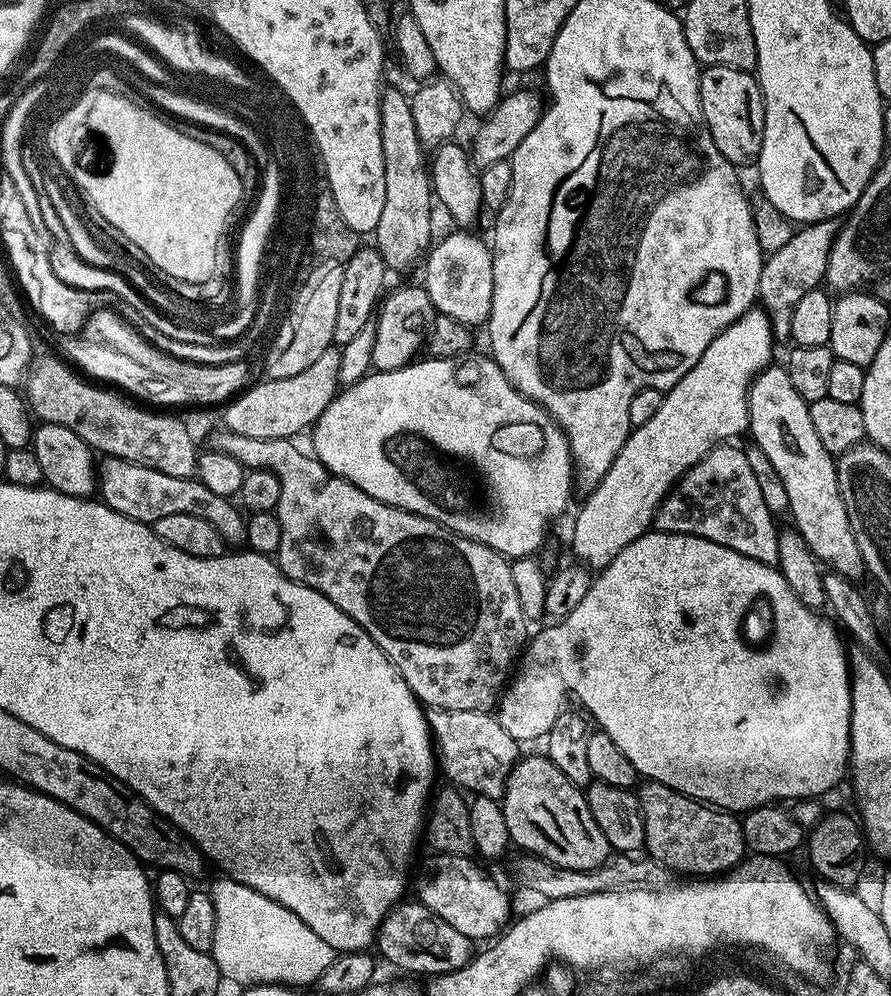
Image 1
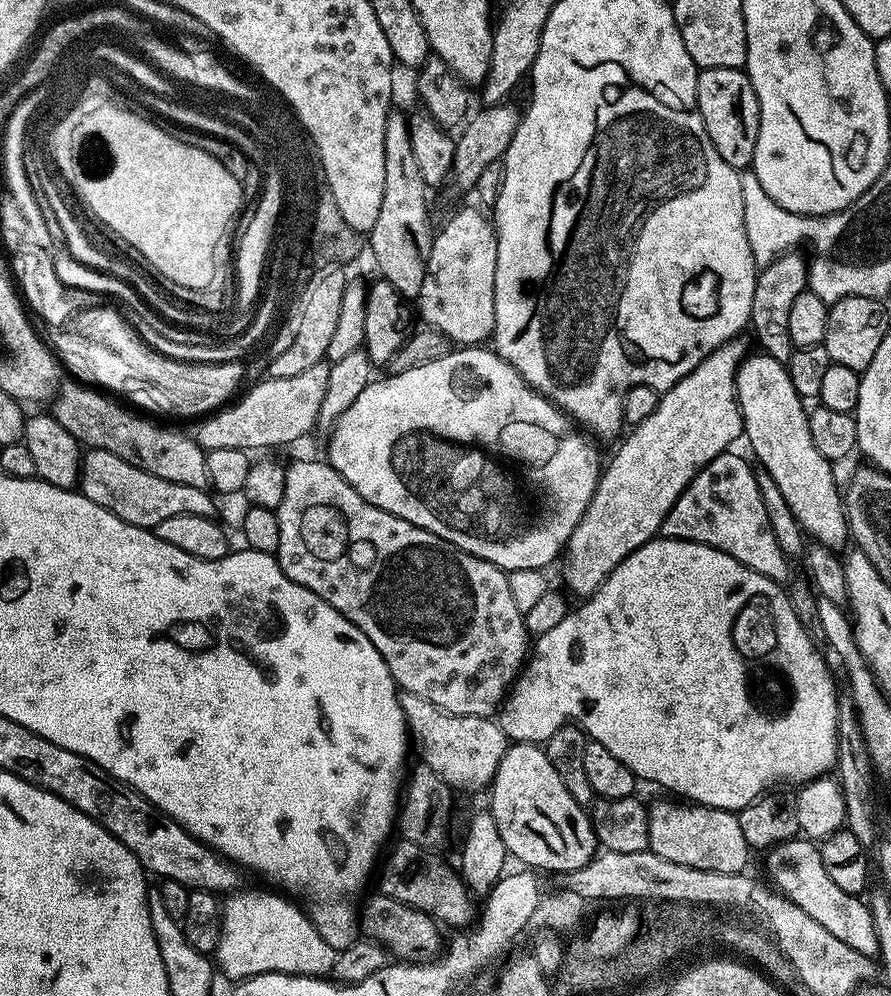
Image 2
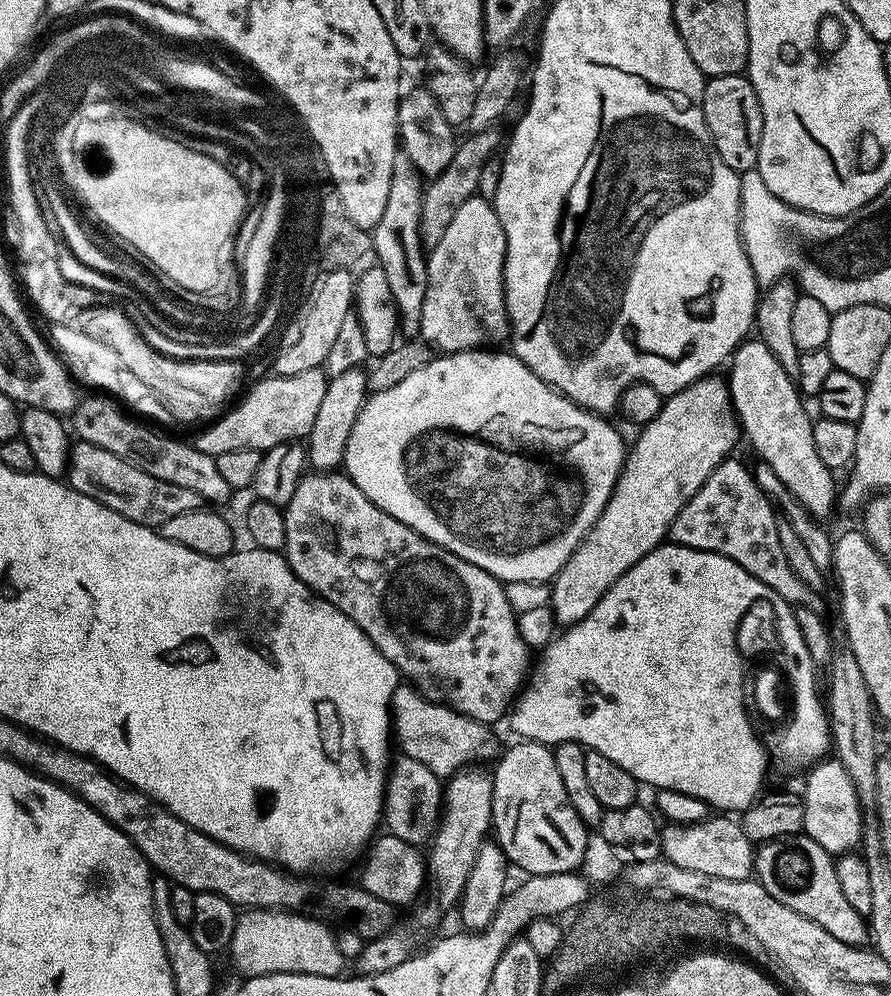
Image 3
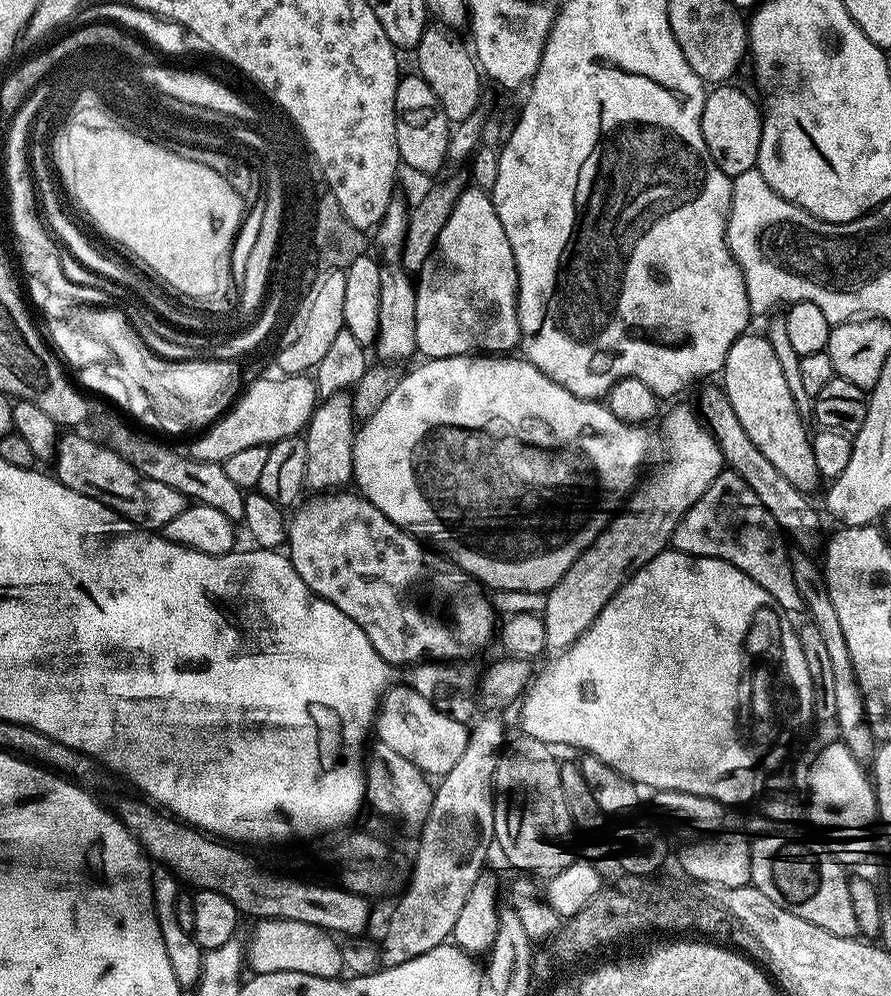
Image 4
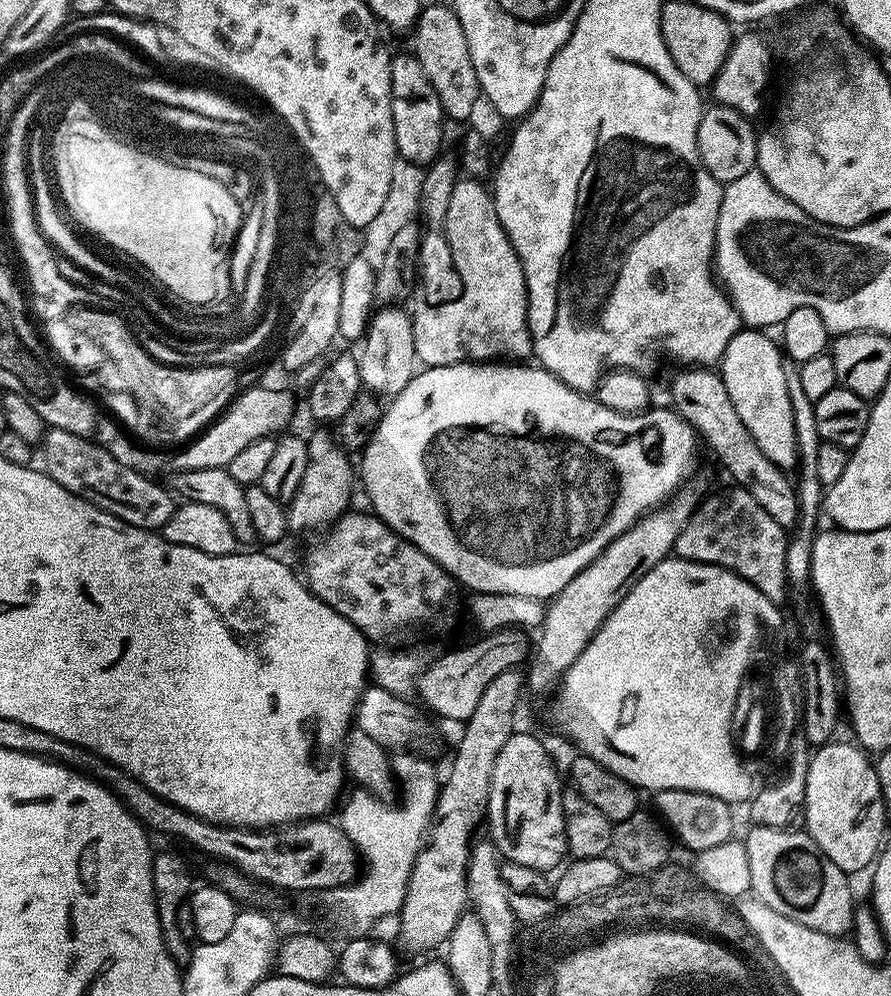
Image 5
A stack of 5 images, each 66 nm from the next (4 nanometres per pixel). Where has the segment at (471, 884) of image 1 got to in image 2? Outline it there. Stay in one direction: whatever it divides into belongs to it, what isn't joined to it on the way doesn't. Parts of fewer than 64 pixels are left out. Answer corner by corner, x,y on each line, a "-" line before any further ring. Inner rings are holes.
400,842
400,845
393,850
392,853
387,853
386,859
382,864
382,871
380,876
379,891
383,895
402,902
410,908
416,908
419,912
425,912
427,916
431,916
433,920
439,922
441,925
456,928
452,930
464,930
473,923
474,912
472,916
472,900
474,900
473,893
469,892
467,884
464,882
464,877
460,875
455,867
452,868
448,864
443,864
442,861
436,857
437,853
432,850
425,850
417,847
416,844
409,844
407,842

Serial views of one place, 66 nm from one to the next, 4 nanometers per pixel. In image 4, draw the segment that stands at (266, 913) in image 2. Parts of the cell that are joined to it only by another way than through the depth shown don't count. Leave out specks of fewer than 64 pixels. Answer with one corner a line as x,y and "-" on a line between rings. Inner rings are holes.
256,920
253,925
246,941
246,964
253,973
297,972
335,980
345,971
341,945
333,933
293,920

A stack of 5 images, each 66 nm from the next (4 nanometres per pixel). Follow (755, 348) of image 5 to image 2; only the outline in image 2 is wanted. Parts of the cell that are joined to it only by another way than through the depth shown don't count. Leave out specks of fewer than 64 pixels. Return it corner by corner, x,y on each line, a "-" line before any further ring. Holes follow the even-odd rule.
767,354
749,355
739,371
736,372
736,400
740,403
740,415
744,418
743,435
748,436
748,444
754,455
760,459
759,467
767,471
778,484
794,518
809,537
813,536
817,545
828,549
840,550
844,543
849,543
848,517
844,511
842,488
836,485
836,476
832,473
833,465
814,446
814,438
808,425
809,409
805,401
794,390
790,382
788,369
783,363

